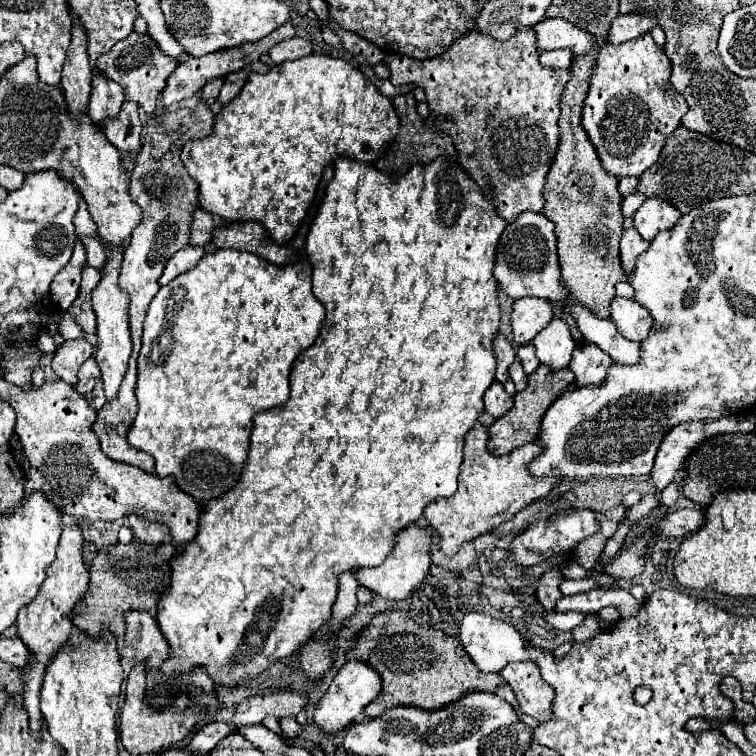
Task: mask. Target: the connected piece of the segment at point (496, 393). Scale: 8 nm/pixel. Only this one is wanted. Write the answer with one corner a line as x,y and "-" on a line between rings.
494,382
484,394
484,410
496,418
504,416
512,408
512,398
504,392
504,386

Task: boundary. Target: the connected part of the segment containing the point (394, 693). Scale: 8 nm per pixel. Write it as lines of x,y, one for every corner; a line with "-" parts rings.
386,610
376,614
360,632
360,638
356,636
356,644
346,654
346,660
370,664
382,678
382,692
368,704
366,710
362,710
366,718
376,718
384,708
400,704
436,710
472,690
494,692
496,686
504,682
500,674
480,672
458,638
452,638
436,628
418,626
402,610

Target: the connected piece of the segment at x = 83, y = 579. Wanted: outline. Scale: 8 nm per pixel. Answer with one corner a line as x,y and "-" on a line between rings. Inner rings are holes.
78,524
62,526
62,536
60,536
56,560
46,568
46,580
42,582
42,588
38,590
38,596
34,598
32,604
26,604
26,606
20,608
18,620
16,620
18,638
34,654
32,664
24,670
22,698
24,698
26,712
30,716
30,734
36,736
36,738
38,738
38,730
42,728
42,714
40,714
40,708
38,708
38,694
40,694
40,684
42,684
44,670
52,662
52,656
56,656
56,652
60,652
62,646
66,646
66,642
70,638
70,632
74,628
74,624
72,624
74,608
78,606
78,600
86,594
88,582
90,582
90,570
84,564
82,544
84,544
84,536
82,536
82,528

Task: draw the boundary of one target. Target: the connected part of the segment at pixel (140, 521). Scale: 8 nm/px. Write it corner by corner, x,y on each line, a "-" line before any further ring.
130,516
130,530
134,534
134,540
138,540
140,544
150,544
150,546
158,546
168,538
168,526
166,524
158,524
158,522
150,522
144,518
134,518

